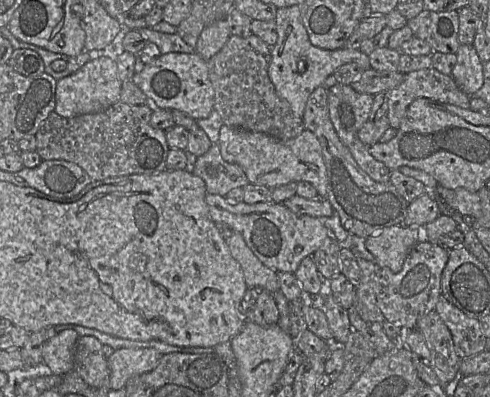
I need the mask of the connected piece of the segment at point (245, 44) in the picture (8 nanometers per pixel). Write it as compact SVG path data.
M231 35L222 49L206 61L214 89L214 109L229 127L287 140L306 128L303 119L295 116L288 102L276 93L268 75L270 55L271 47L256 35L246 38Z

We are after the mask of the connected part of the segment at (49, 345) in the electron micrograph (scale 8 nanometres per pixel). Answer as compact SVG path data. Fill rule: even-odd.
M66 329L51 339L43 347L43 363L55 375L65 375L74 370L74 352L79 339L73 329Z

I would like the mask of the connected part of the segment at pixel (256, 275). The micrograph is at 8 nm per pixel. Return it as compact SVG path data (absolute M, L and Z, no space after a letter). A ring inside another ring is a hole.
M233 232L231 238L227 240L227 244L232 257L241 265L245 282L248 288L263 288L272 293L280 290L278 272L265 266L247 246L243 236L239 232Z

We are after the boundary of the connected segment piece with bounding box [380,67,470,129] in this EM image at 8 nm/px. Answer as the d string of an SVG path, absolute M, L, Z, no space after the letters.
M433 67L420 69L408 74L404 74L403 81L399 86L394 89L391 89L387 92L380 92L380 93L387 93L388 94L388 111L387 117L389 119L390 127L394 129L398 129L401 125L403 118L406 115L407 109L409 105L417 98L428 98L442 104L451 104L458 106L460 108L469 109L470 108L470 96L465 94L455 83L454 79L451 75L444 75L441 72L437 71Z

